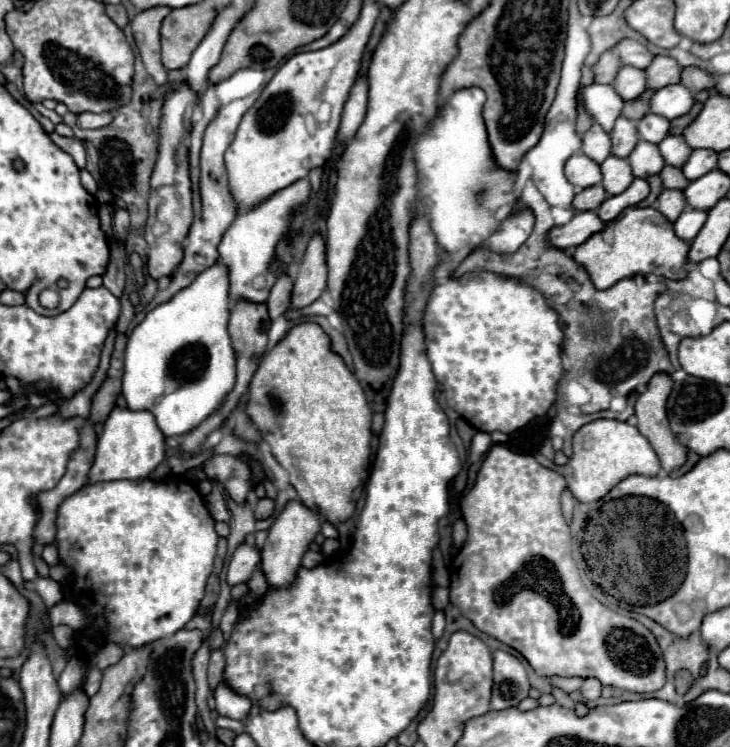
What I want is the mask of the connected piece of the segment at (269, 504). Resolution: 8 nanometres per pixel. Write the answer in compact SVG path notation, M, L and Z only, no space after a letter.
M265 497L265 499L259 499L257 507L255 507L255 519L269 519L275 511L275 501Z

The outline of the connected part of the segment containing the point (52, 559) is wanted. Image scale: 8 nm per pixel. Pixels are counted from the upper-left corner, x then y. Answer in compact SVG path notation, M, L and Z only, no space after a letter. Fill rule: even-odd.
M55 543L45 545L45 549L43 549L43 561L45 561L49 567L61 563L61 555L59 555L59 549L57 549Z

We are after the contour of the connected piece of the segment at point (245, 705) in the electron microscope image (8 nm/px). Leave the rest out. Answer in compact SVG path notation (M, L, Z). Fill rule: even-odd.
M225 681L217 685L215 701L217 701L217 713L235 721L245 721L253 705L247 695L239 695Z

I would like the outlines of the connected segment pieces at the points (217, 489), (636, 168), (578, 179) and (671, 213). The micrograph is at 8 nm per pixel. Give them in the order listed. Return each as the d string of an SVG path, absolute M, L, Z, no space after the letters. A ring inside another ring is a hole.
M213 483L213 491L205 497L205 505L207 505L209 515L211 515L215 521L229 521L229 511L227 511L227 503L225 503L225 499L223 499L223 489L221 489L221 485Z
M647 141L637 143L635 151L631 151L629 155L629 163L631 163L633 175L643 177L643 179L659 173L665 167L665 159L659 151L659 145L647 143Z
M575 153L567 163L565 163L565 175L567 179L577 187L577 189L585 189L591 185L601 183L603 173L601 173L601 165L595 163L591 157L583 155L583 153Z
M663 189L663 193L657 199L657 209L669 219L675 221L687 207L687 197L683 189Z

